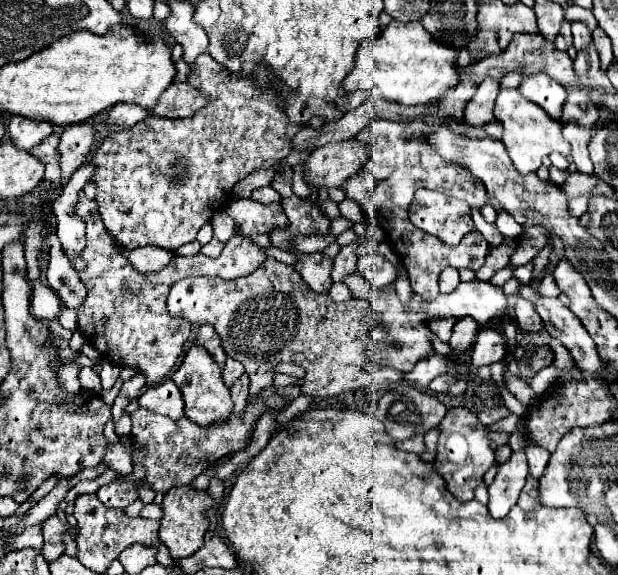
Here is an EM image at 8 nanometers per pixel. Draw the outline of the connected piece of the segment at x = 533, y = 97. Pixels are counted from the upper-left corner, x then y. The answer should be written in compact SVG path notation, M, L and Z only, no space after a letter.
M527 75L523 77L519 89L521 95L545 109L551 119L561 119L563 105L567 103L567 89L561 87L555 79L549 79L549 75Z

